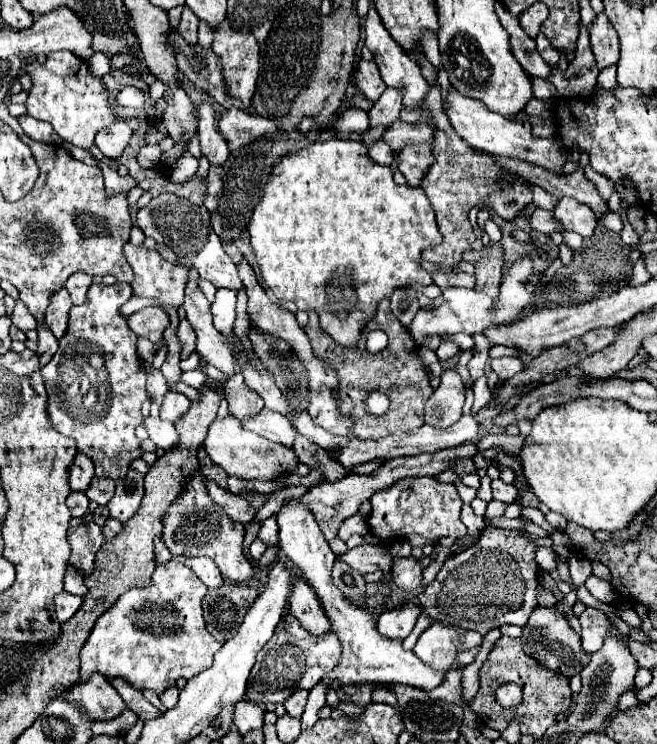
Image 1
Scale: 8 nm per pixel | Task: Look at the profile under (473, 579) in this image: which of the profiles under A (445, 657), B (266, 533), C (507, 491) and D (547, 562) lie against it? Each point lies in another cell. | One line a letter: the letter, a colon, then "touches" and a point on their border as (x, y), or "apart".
A: touches (448, 625)
B: apart
C: apart
D: touches (536, 560)

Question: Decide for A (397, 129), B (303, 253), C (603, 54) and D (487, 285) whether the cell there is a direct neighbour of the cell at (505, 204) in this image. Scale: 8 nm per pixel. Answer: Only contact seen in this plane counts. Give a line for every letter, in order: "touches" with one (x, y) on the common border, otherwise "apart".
A: touches (432, 131)
B: touches (435, 220)
C: apart
D: touches (471, 249)

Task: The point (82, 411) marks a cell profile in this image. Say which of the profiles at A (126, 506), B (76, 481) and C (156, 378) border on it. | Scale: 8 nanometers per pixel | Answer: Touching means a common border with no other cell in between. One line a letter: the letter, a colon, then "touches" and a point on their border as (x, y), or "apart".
A: touches (124, 474)
B: touches (90, 459)
C: touches (145, 385)

